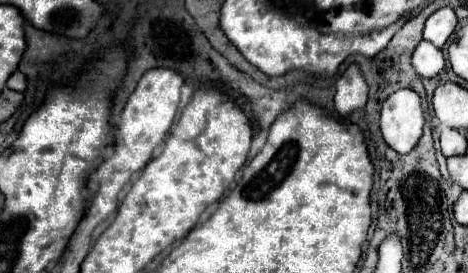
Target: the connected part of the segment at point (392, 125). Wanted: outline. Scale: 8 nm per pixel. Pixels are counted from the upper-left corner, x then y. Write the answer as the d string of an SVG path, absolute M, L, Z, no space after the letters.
M401 89L387 97L381 109L381 133L397 153L409 153L423 133L421 99L413 89Z

